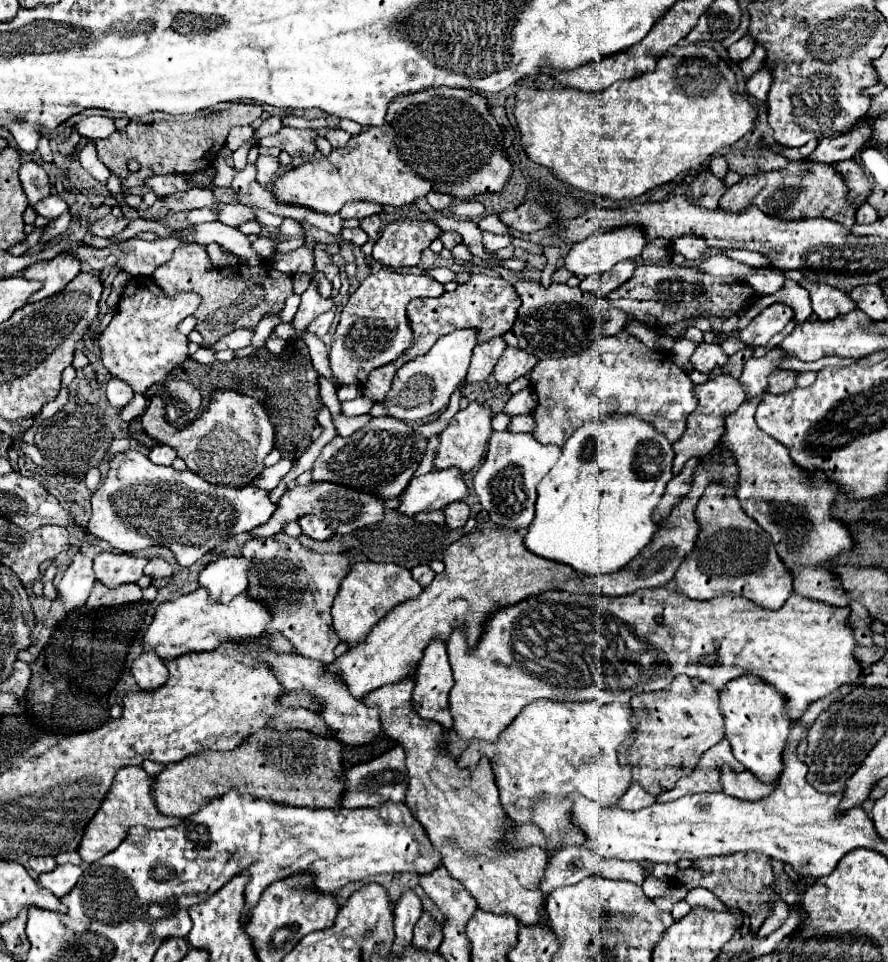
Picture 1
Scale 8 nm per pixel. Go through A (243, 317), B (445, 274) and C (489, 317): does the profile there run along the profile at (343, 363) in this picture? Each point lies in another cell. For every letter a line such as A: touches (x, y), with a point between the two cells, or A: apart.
A: apart
B: touches (434, 279)
C: touches (411, 333)

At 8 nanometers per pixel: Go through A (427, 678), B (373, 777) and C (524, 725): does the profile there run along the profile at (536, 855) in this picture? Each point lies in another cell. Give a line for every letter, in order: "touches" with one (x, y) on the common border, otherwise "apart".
A: touches (418, 714)
B: touches (406, 769)
C: touches (494, 783)

